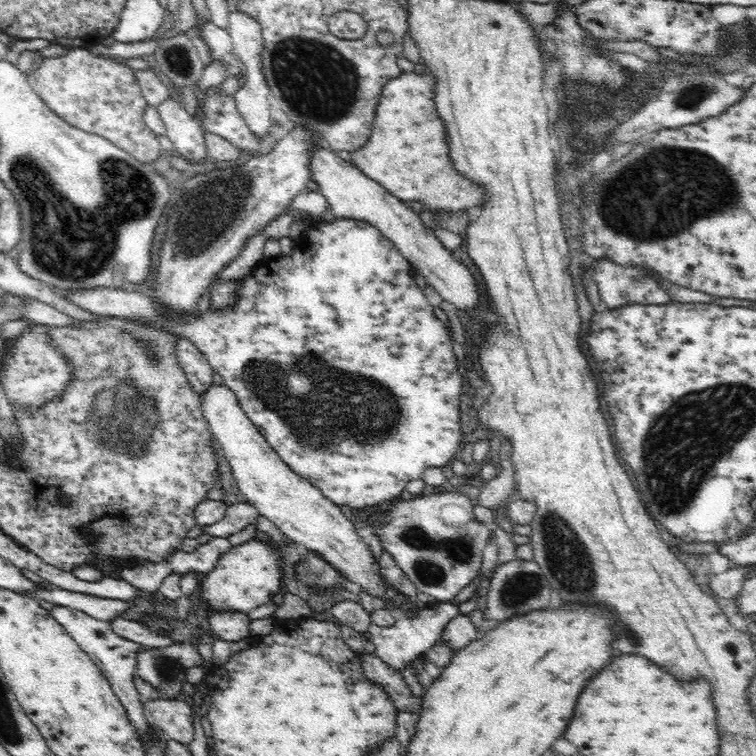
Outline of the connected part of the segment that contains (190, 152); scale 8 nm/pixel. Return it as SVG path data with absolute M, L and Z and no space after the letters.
M170 98L160 103L156 109L166 124L166 136L173 142L173 148L181 154L181 159L200 164L210 159L204 131L192 113Z

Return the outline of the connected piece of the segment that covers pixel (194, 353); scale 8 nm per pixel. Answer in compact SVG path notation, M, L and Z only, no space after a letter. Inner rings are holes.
M181 336L177 342L176 353L178 362L190 382L190 387L194 388L199 396L206 393L217 376L210 368L206 357L195 347L193 342L187 338L181 338Z

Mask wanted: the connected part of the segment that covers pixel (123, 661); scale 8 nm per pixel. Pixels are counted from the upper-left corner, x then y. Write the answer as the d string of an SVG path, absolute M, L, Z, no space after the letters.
M54 605L50 614L68 631L68 634L80 645L83 652L89 655L89 658L96 664L98 670L104 673L106 680L112 685L112 690L116 693L120 703L126 709L128 721L136 727L136 731L142 737L142 743L146 744L152 738L153 728L146 720L144 707L140 701L140 694L134 687L134 678L136 677L137 651L140 648L138 643L126 640L118 636L109 622L96 620L89 614L68 608L67 606Z

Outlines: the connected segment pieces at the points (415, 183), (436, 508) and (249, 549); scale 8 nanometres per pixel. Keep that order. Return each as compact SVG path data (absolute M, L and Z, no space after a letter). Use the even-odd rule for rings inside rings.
M417 72L402 73L388 80L388 84L382 88L382 96L378 98L376 116L372 118L374 126L372 126L370 138L362 148L354 150L352 160L360 166L360 170L364 170L366 177L376 180L401 201L421 202L436 213L451 211L453 214L458 214L462 209L484 204L484 187L455 170L454 163L448 155L446 127L444 127L444 121L440 121L440 115L434 103L434 88L436 88L436 77L422 76Z
M456 492L388 503L386 510L376 510L370 516L370 524L376 526L384 549L416 590L428 594L435 602L452 602L462 588L478 578L482 551L493 534L491 526L480 523L474 515L472 502Z
M256 539L232 546L229 551L222 553L215 569L209 573L204 573L198 581L201 590L200 596L203 596L208 612L220 609L221 611L231 610L249 613L256 610L258 606L262 606L262 604L268 604L272 600L272 596L278 594L280 586L284 585L282 577L278 577L278 562L282 562L282 560L276 544L270 545L269 543L256 541Z

